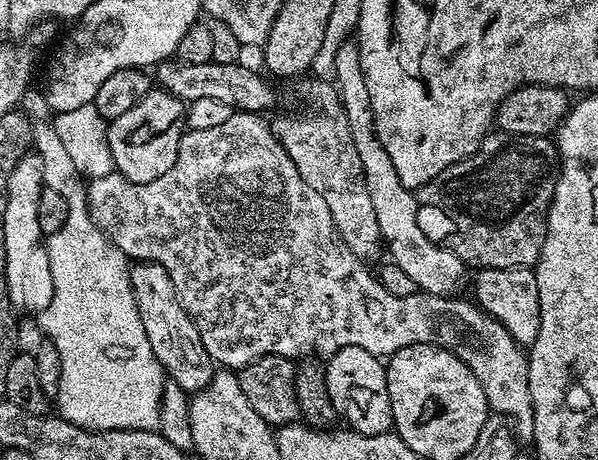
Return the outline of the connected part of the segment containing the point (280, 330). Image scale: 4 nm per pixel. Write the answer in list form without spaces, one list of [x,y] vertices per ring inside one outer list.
[[[236,111],[230,117],[230,121],[217,125],[214,129],[198,129],[197,131],[185,130],[180,136],[178,145],[178,161],[158,181],[146,181],[135,183],[125,175],[111,173],[98,177],[87,184],[89,212],[98,225],[98,229],[122,253],[127,255],[129,260],[141,263],[157,263],[170,275],[174,288],[186,313],[197,325],[201,333],[202,343],[205,345],[206,353],[213,364],[224,369],[239,369],[252,363],[258,357],[267,355],[281,355],[293,361],[301,357],[312,357],[321,355],[327,357],[338,353],[338,349],[357,347],[366,349],[366,353],[377,357],[390,357],[398,349],[406,349],[406,345],[422,345],[429,343],[435,347],[445,347],[450,353],[454,353],[464,364],[472,370],[474,377],[482,385],[486,393],[486,401],[489,408],[497,416],[514,424],[514,434],[517,440],[528,441],[532,438],[534,429],[534,409],[530,401],[530,381],[528,380],[528,357],[522,350],[520,344],[514,342],[510,333],[491,315],[481,311],[475,302],[460,299],[461,297],[449,297],[446,295],[425,295],[417,293],[410,297],[394,297],[394,293],[386,293],[386,289],[380,283],[375,274],[368,272],[369,264],[360,259],[340,240],[336,233],[336,226],[330,217],[330,208],[326,206],[326,197],[322,197],[306,181],[302,181],[302,173],[294,165],[294,161],[286,153],[286,149],[276,140],[269,120],[261,117],[254,111]]]

